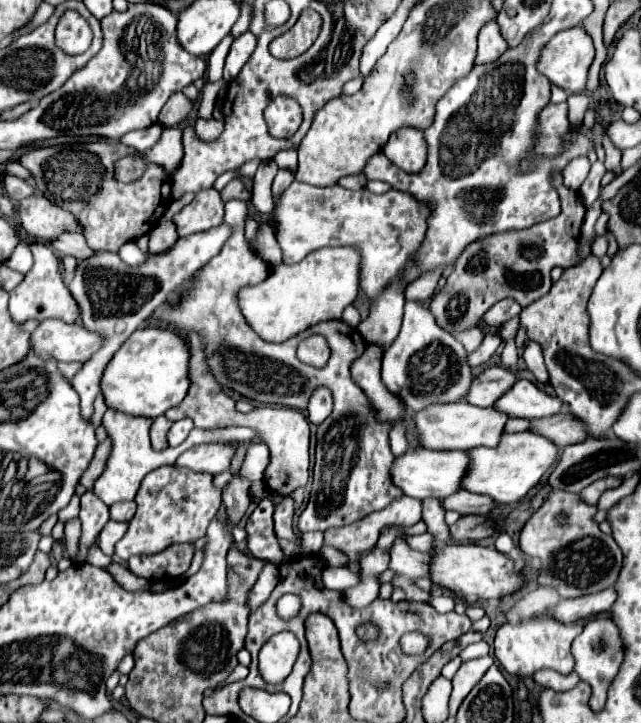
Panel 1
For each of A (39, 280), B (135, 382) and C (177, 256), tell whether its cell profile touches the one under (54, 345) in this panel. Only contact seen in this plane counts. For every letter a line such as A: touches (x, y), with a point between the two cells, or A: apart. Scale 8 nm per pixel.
A: touches (59, 319)
B: apart
C: touches (93, 332)

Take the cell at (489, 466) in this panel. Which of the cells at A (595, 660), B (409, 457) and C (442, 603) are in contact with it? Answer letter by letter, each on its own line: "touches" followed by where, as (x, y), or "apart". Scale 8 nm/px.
A: apart
B: touches (465, 469)
C: apart

